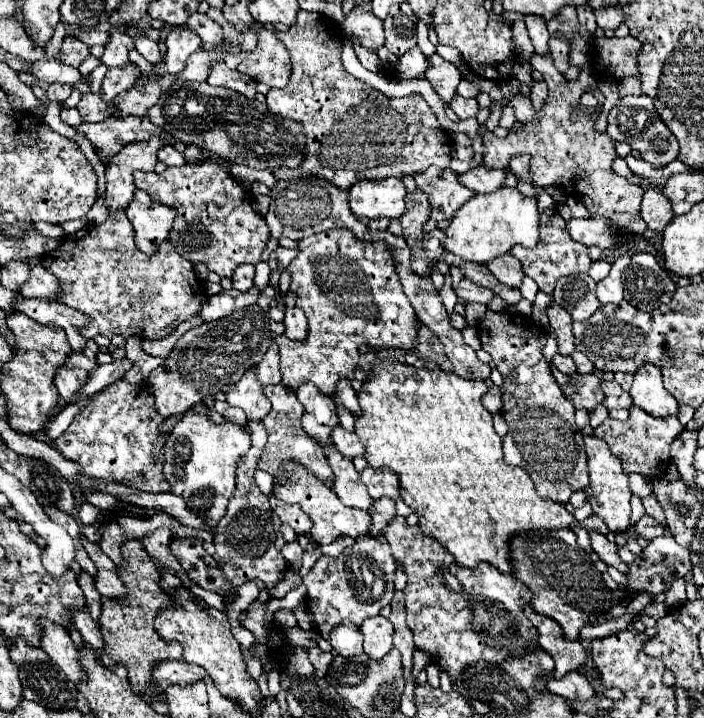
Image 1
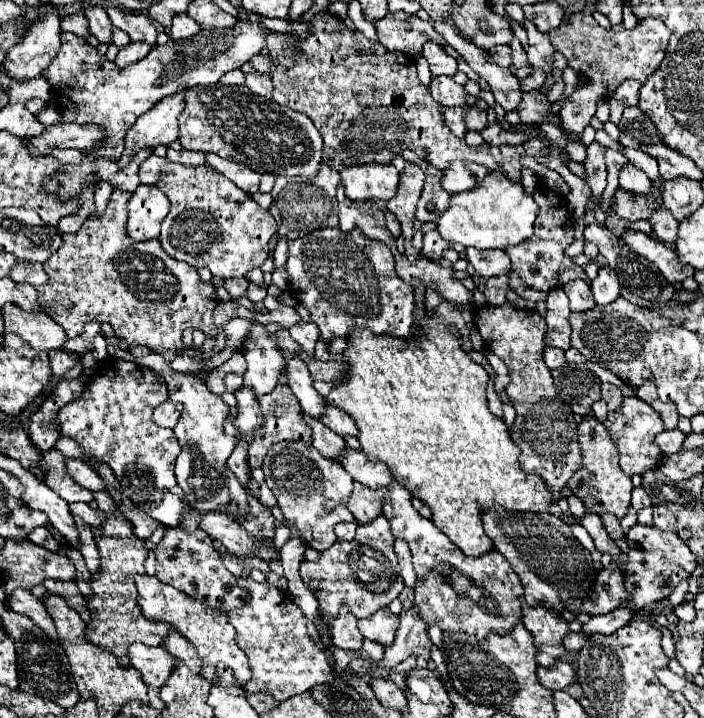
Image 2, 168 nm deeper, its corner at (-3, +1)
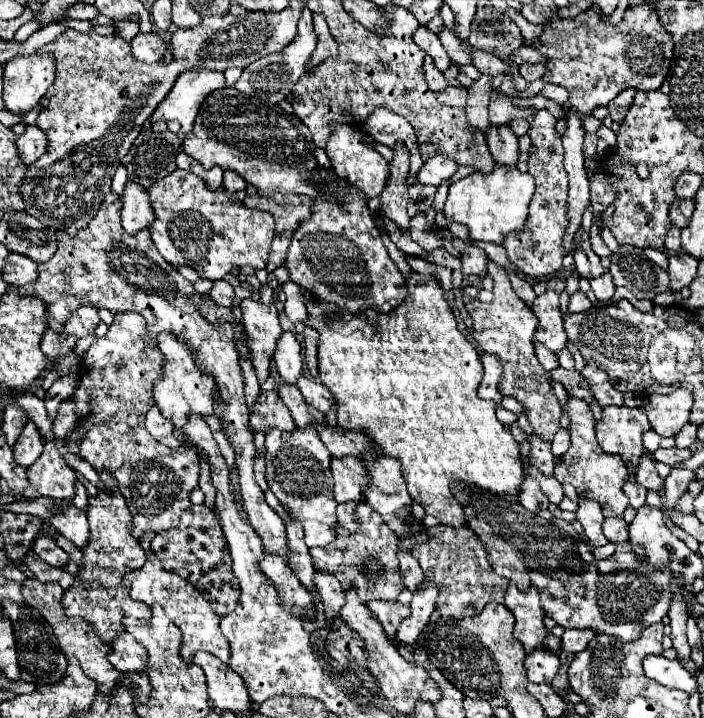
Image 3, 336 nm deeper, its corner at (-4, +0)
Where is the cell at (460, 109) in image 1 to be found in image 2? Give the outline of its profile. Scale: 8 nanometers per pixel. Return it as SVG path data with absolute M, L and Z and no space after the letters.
M434 76L430 82L430 94L436 102L440 102L442 106L466 106L466 90L464 86L456 84L452 78L446 76Z

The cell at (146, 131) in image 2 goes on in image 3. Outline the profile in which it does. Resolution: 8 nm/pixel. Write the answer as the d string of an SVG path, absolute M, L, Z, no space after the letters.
M191 69L177 77L171 93L159 103L159 109L149 117L151 123L157 121L177 121L181 133L191 133L193 119L203 103L203 99L215 89L225 87L223 73L209 69Z

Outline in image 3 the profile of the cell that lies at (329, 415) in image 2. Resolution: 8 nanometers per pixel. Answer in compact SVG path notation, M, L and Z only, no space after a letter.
M299 377L297 387L303 393L305 401L311 407L315 407L319 413L327 415L335 407L335 397L329 393L329 389L321 381L315 381L315 379L309 379L309 377Z

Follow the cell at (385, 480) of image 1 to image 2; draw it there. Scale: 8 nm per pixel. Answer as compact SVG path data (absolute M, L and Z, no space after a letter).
M346 448L340 456L340 464L350 476L370 488L382 488L392 482L392 474L384 462L370 462L362 450Z

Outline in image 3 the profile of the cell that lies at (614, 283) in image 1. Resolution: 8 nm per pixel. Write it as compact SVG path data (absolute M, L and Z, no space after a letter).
M605 271L601 277L591 279L591 287L593 287L593 293L597 295L597 299L601 299L601 301L611 299L615 293L615 283L613 283L613 277L609 271Z

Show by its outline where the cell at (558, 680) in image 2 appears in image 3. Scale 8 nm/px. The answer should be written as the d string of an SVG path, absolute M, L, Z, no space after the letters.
M537 649L535 653L529 653L525 659L525 669L531 683L551 683L559 667L559 657L547 649Z

